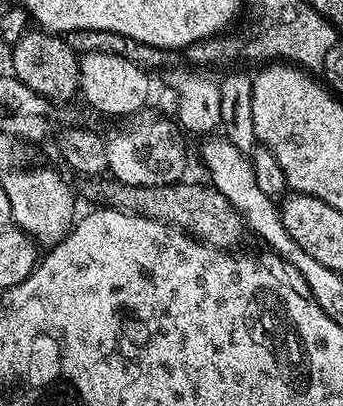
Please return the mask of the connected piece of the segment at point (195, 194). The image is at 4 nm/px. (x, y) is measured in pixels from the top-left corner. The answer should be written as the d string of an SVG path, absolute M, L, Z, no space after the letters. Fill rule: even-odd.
M110 175L100 177L79 176L76 181L76 193L79 198L94 201L95 206L119 209L132 215L140 215L148 219L163 221L165 225L173 225L184 233L189 233L197 241L211 245L213 249L234 251L239 248L244 234L244 220L232 205L210 183L204 185L186 185L177 183L164 186L133 186L113 179Z

